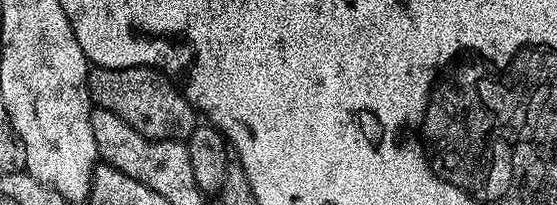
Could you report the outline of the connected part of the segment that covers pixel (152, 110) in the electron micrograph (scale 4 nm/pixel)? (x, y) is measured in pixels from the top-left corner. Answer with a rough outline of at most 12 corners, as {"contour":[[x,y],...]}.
{"contour":[[155,67],[88,72],[88,96],[147,139],[186,141],[198,112]]}

